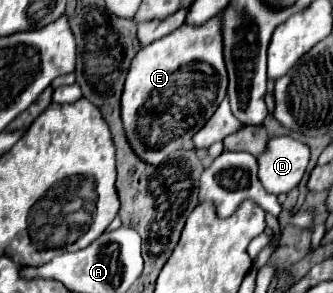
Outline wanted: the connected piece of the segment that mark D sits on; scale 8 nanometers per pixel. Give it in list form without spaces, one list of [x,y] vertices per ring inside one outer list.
[[[288,135],[272,137],[266,149],[256,157],[258,177],[268,193],[280,195],[292,191],[306,173],[310,149]]]

